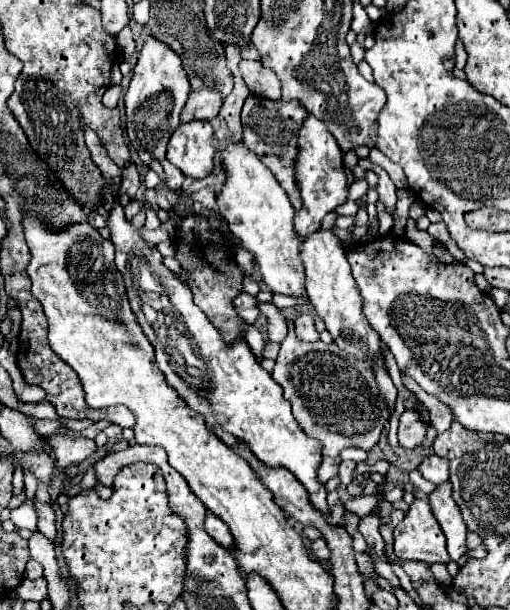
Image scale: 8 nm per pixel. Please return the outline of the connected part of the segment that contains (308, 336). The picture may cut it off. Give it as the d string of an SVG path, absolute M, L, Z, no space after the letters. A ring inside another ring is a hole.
M303 313L295 319L295 335L301 339L301 341L317 341L319 339L319 333L315 329L315 321L311 315Z

